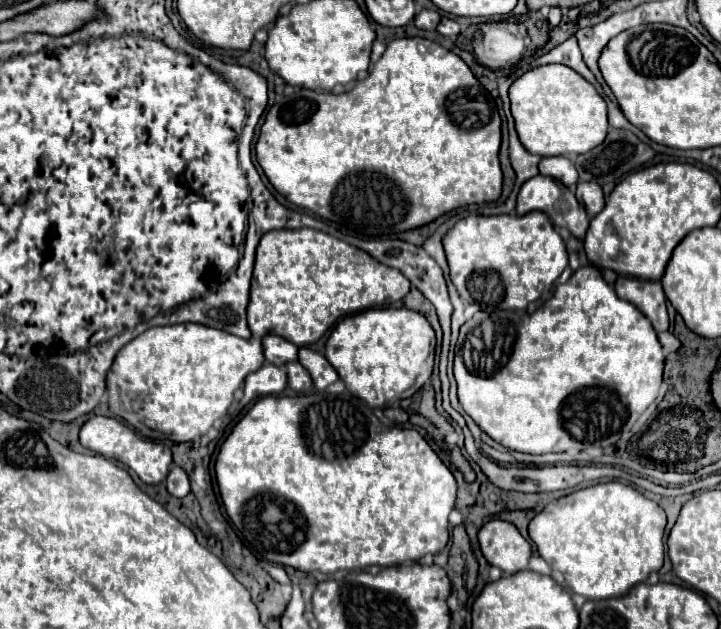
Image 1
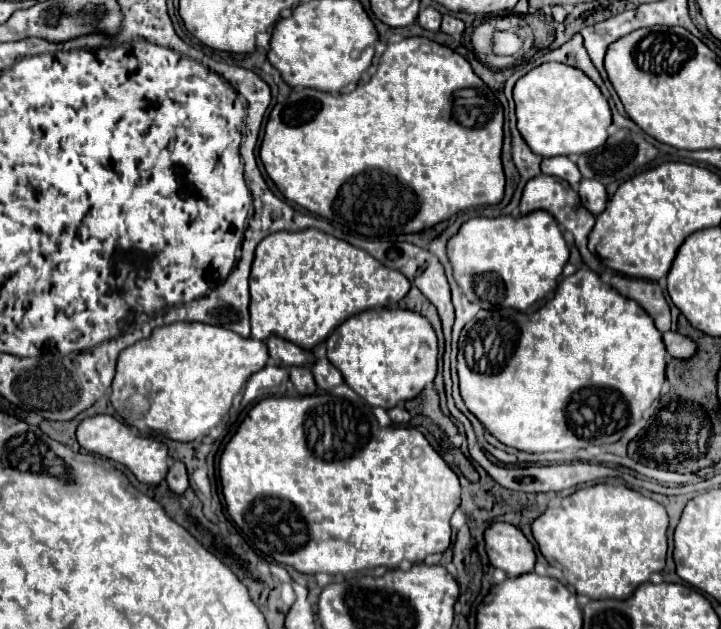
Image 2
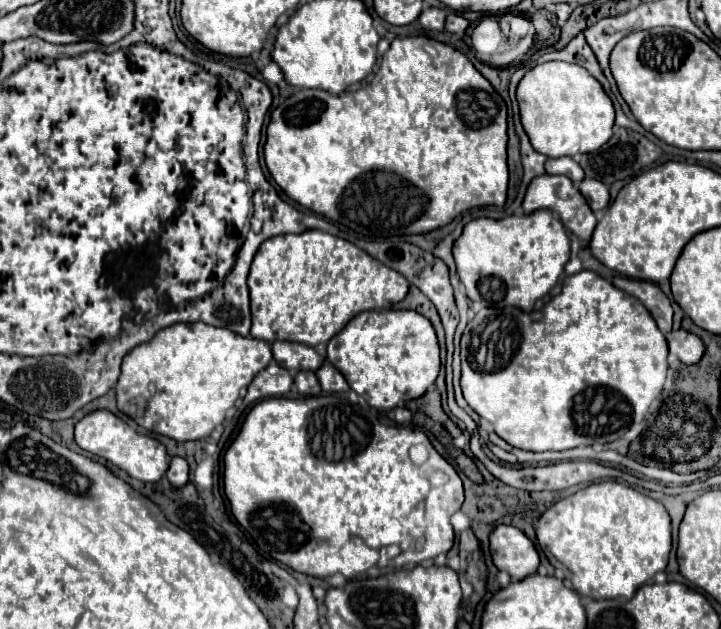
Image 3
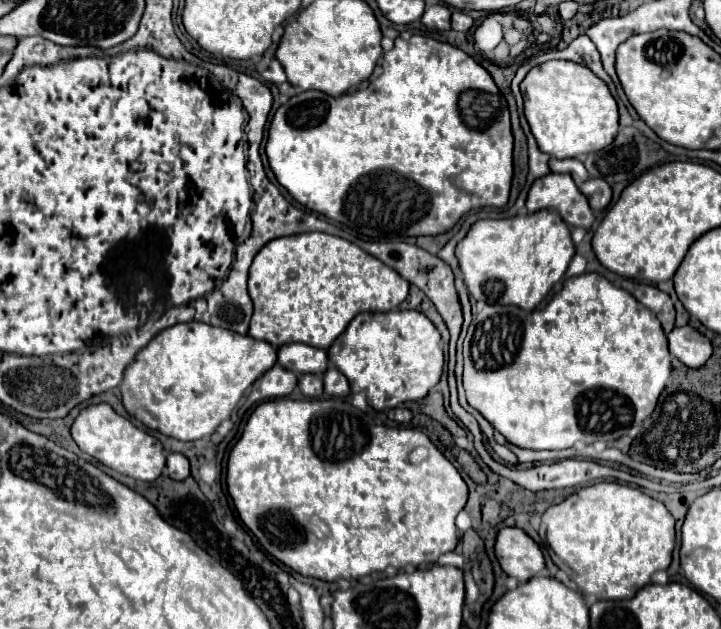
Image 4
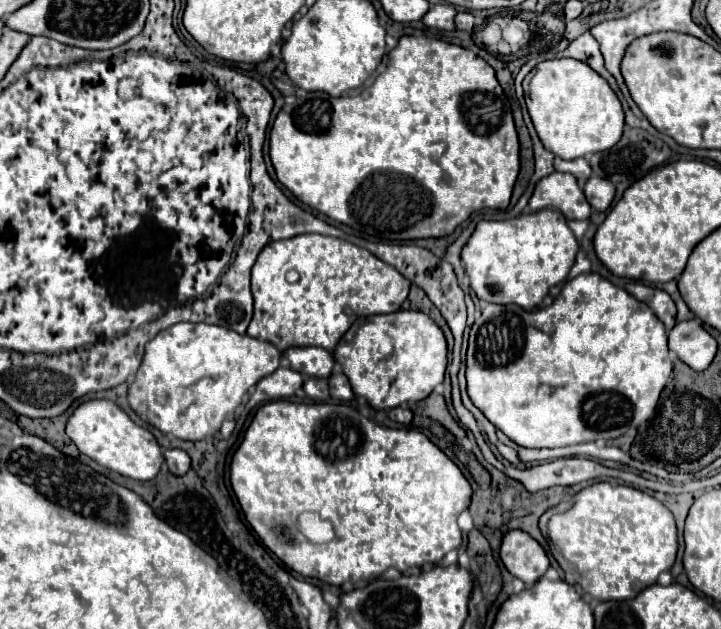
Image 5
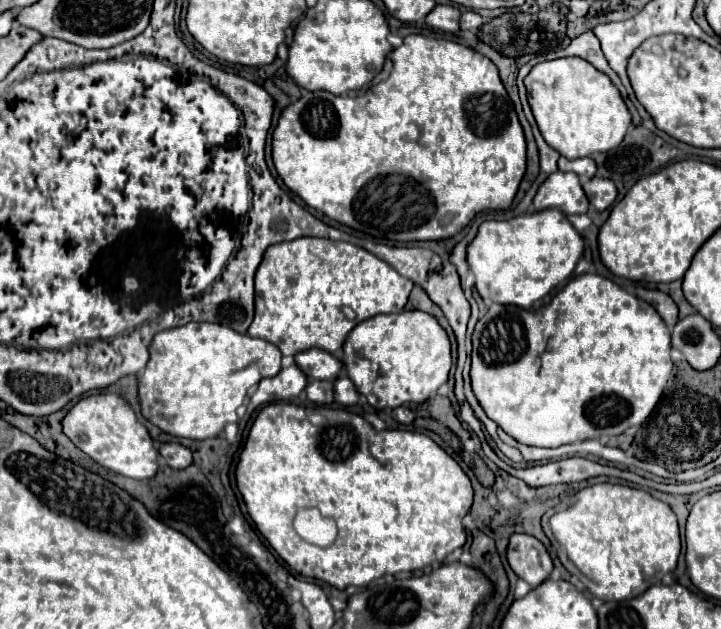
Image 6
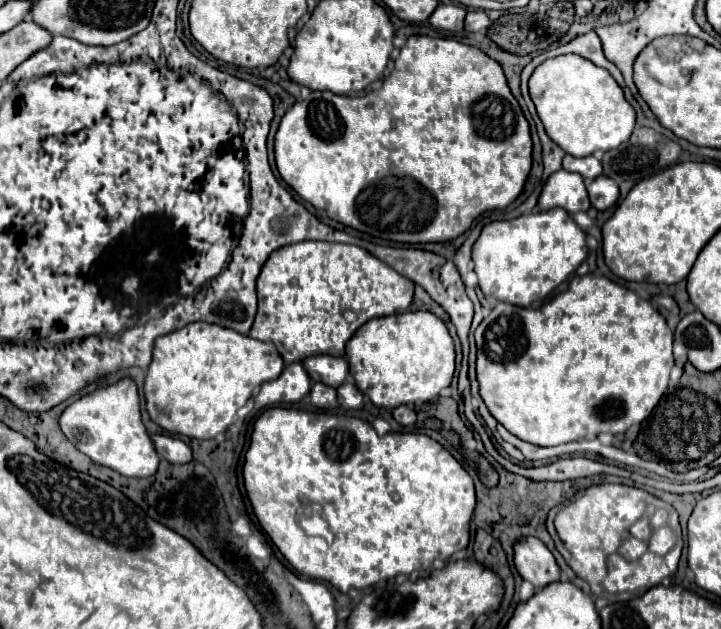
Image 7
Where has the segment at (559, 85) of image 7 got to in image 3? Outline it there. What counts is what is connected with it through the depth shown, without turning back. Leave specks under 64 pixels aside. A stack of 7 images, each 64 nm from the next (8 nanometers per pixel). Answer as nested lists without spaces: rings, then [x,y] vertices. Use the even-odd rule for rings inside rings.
[[[544,62],[526,72],[516,88],[520,122],[536,152],[560,158],[598,150],[612,136],[614,106],[600,82],[582,66],[568,62]]]

